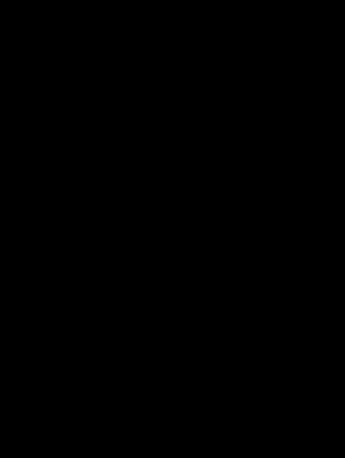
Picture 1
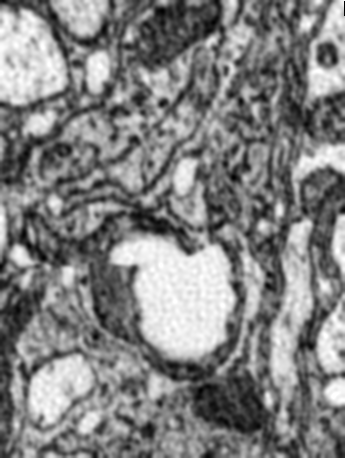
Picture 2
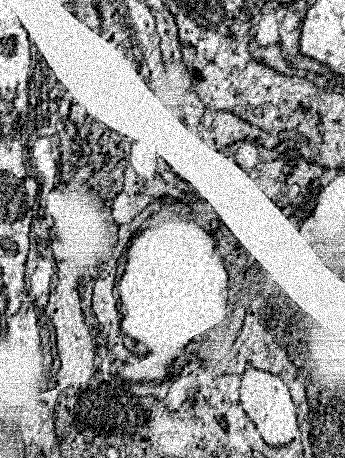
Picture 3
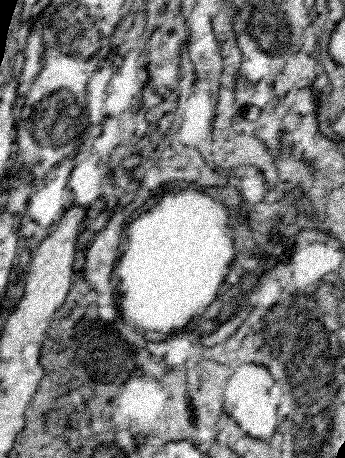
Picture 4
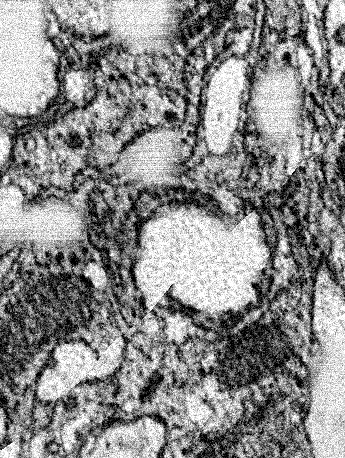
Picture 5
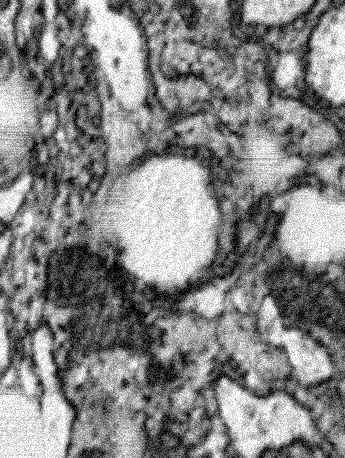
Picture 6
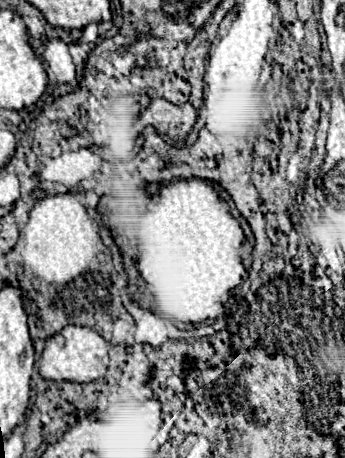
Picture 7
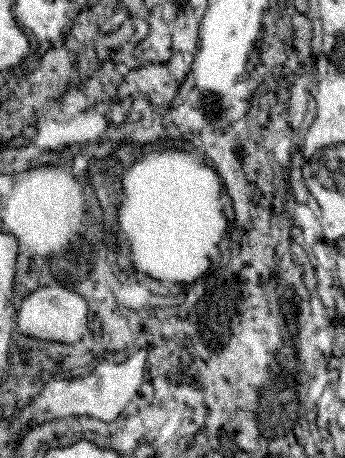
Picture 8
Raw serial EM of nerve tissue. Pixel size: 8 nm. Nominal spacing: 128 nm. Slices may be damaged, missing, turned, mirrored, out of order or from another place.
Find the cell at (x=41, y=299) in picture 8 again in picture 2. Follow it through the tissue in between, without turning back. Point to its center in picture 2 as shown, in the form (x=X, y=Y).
(x=58, y=384)

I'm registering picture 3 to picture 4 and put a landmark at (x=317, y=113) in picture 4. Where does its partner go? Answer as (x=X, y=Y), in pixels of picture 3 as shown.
(x=279, y=48)

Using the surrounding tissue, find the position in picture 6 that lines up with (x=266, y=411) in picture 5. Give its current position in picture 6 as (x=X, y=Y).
(x=120, y=402)

